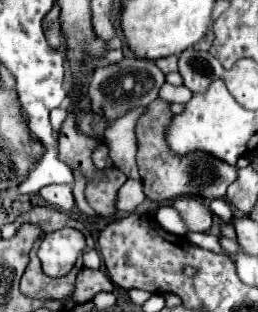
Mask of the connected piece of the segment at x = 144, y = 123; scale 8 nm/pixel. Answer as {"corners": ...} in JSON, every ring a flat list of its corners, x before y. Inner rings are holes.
{"corners":[[155,99,151,105,147,105,145,113,137,119,137,165,139,173,143,177,143,191,147,199,151,201,173,201,177,197,193,195,193,197,203,197,203,199,221,199,227,191,227,187,235,181,237,169,223,163,215,161,215,157,207,157,207,153,191,153,185,157,175,157,165,143,165,131,167,125,171,123,171,109,169,103,163,99]]}

